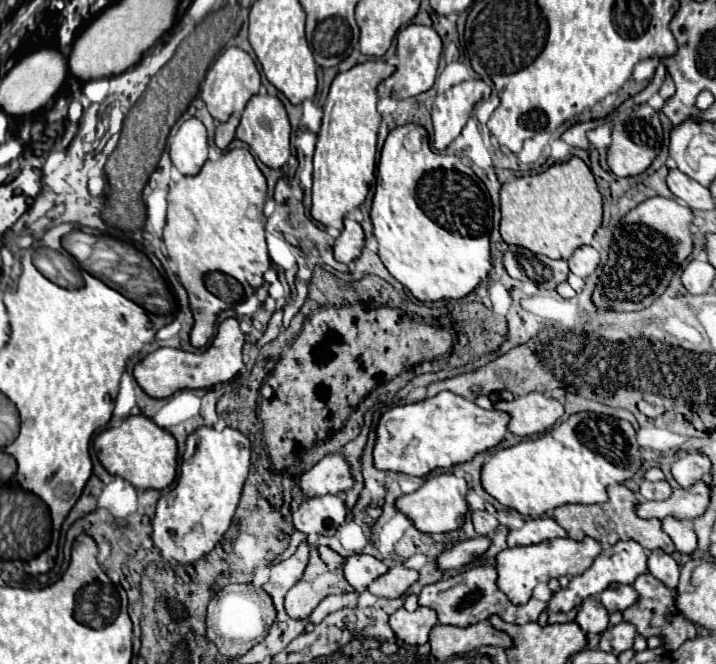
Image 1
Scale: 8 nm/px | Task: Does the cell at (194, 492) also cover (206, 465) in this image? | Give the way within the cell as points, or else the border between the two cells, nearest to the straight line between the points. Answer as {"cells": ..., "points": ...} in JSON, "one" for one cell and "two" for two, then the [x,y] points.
{"cells":"one","points":[[210,481]]}

